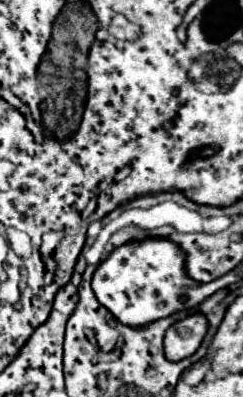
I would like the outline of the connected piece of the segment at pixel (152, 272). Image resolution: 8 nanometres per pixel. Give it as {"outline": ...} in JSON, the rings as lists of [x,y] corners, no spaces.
{"outline":[[[169,238],[133,240],[115,248],[93,274],[93,292],[97,300],[123,324],[143,326],[159,318],[167,318],[179,310],[195,308],[205,298],[225,288],[227,276],[201,284],[189,278],[185,268],[185,252]]]}

